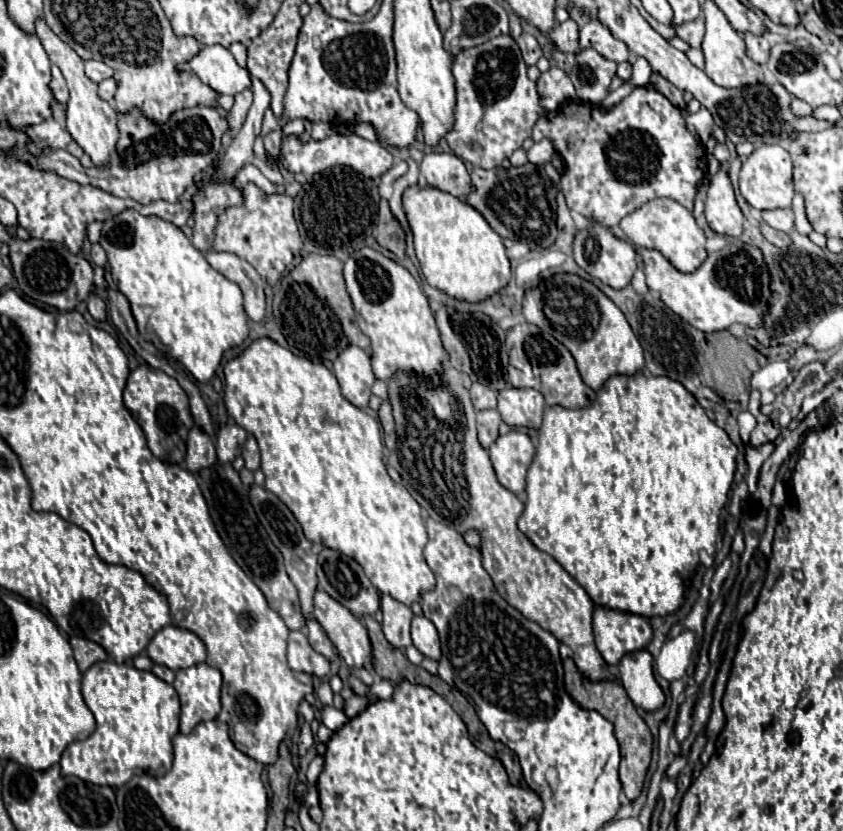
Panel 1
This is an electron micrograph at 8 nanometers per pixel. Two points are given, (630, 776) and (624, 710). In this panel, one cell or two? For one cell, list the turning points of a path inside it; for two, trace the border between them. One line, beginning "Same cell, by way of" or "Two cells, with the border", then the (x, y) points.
Same cell, by way of (631, 775), (622, 720)

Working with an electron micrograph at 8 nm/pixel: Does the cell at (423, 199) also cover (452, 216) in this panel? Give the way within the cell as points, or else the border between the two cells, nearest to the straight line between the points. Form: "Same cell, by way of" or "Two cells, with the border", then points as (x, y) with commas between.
Same cell, by way of (435, 216)

